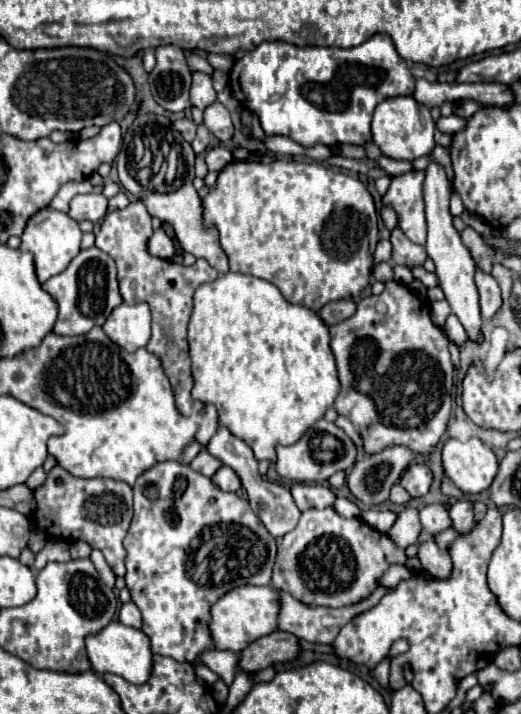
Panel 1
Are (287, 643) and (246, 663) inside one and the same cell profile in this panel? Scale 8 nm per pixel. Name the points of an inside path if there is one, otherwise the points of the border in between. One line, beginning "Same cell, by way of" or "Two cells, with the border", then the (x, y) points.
Same cell, by way of (265, 651)

